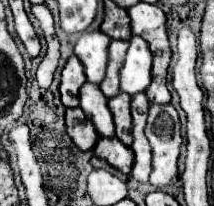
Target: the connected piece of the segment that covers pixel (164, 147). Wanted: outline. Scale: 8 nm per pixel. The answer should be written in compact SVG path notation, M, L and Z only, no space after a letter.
M152 104L146 124L146 138L152 146L152 174L150 184L162 188L178 174L176 162L180 154L180 120L172 104Z

